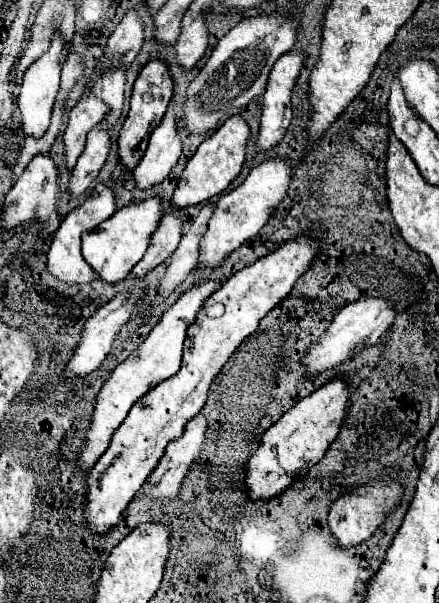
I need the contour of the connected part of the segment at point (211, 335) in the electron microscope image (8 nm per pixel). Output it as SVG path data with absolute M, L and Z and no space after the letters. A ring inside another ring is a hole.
M297 238L287 242L281 246L281 250L269 254L269 258L261 258L253 266L233 274L233 278L223 282L221 290L215 290L203 302L195 322L187 328L181 370L175 376L161 380L157 386L153 386L153 390L149 390L149 394L133 404L127 418L113 432L109 448L89 472L83 518L85 526L93 534L105 536L113 526L117 526L127 502L131 502L147 476L159 464L165 446L173 438L179 438L189 418L199 414L205 406L207 390L223 364L229 360L235 348L257 330L259 322L291 292L297 278L311 266L317 250L319 246L313 242L313 238Z

